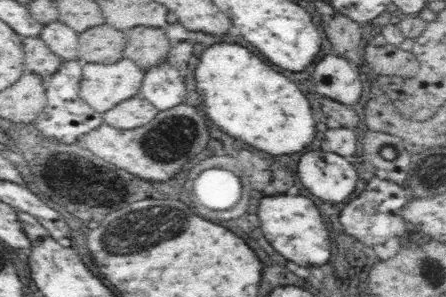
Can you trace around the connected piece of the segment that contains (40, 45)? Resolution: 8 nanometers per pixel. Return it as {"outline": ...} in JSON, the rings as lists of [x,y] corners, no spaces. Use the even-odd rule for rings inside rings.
{"outline":[[[32,35],[22,39],[26,67],[24,72],[39,74],[44,80],[48,76],[52,76],[63,60],[50,50],[41,35]]]}

